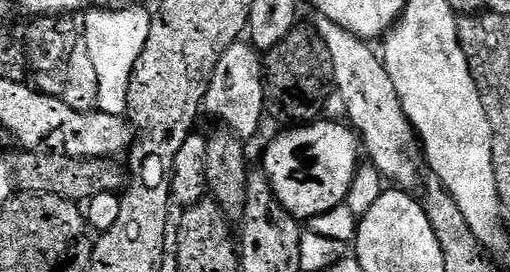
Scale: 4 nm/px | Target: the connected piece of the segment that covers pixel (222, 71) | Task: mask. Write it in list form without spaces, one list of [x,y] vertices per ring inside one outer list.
[[[249,42],[232,44],[219,58],[219,66],[215,66],[215,74],[209,83],[203,105],[204,115],[218,116],[224,127],[231,129],[242,138],[253,136],[261,128],[261,119],[266,119],[265,111],[265,74],[263,56]]]

